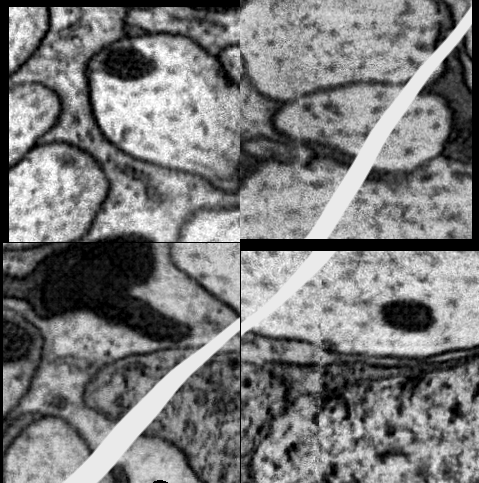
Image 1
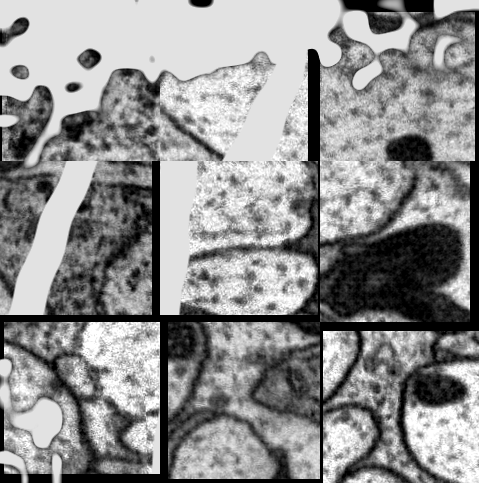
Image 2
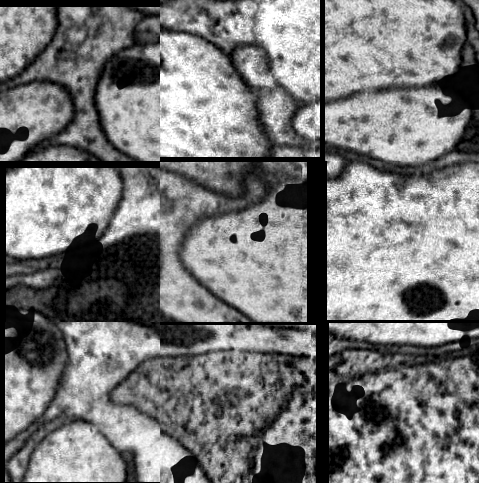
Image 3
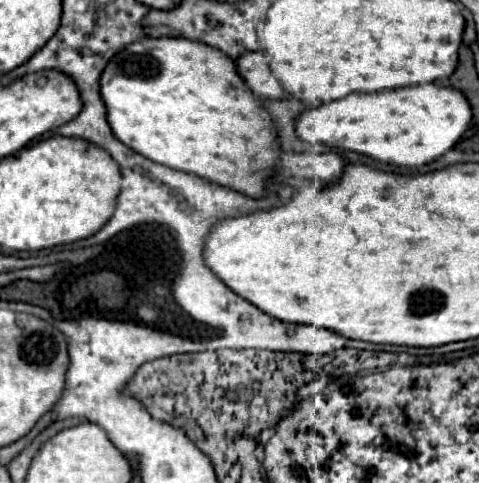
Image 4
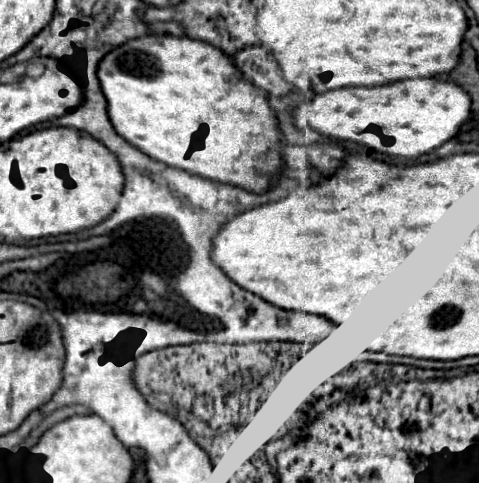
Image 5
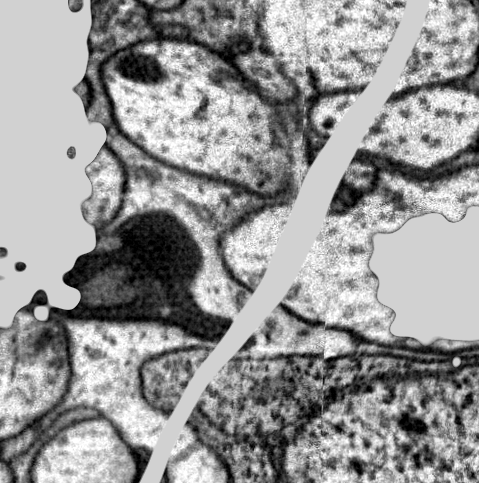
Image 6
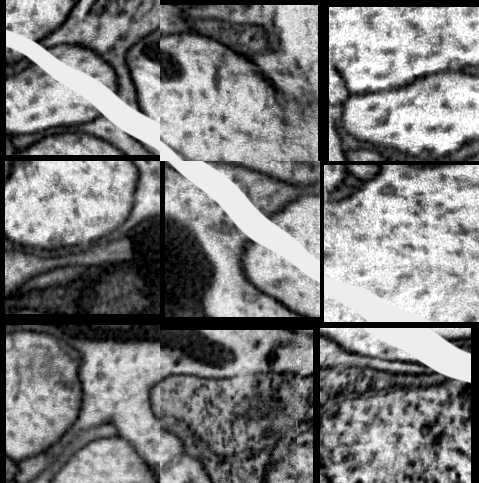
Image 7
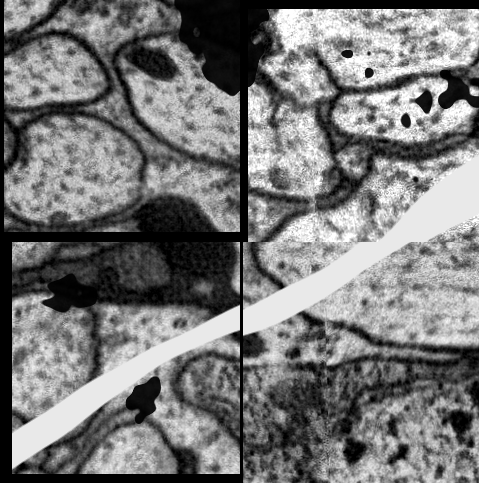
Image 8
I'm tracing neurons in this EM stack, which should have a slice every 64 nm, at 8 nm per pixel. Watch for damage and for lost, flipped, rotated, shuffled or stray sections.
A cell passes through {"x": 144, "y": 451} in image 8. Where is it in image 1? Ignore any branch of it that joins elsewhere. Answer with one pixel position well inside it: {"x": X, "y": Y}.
{"x": 48, "y": 469}

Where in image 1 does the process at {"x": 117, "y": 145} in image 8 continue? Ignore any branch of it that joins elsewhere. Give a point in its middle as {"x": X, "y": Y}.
{"x": 46, "y": 202}

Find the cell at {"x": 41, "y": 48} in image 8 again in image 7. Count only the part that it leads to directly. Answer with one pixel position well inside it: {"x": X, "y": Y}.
{"x": 56, "y": 93}

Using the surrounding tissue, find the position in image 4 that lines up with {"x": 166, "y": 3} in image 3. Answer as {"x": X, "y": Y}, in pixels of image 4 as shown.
{"x": 166, "y": 8}

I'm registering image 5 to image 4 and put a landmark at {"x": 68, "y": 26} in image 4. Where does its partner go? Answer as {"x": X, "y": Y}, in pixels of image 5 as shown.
{"x": 61, "y": 18}

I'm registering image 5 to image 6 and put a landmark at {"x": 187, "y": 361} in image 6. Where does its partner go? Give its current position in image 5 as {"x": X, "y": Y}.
{"x": 187, "y": 357}

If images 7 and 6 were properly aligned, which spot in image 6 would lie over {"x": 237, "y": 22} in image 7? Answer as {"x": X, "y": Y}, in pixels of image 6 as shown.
{"x": 220, "y": 26}

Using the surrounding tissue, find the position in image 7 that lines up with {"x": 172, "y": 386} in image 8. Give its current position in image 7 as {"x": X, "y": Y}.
{"x": 155, "y": 403}

